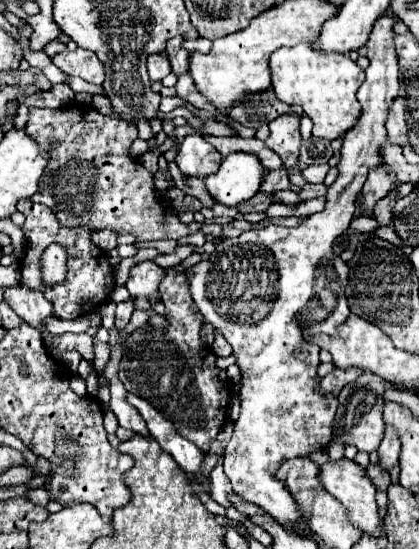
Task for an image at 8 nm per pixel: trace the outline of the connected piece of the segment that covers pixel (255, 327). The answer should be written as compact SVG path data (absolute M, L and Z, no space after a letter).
M381 16L373 26L369 42L367 42L367 58L371 60L365 70L365 80L357 92L357 100L361 102L361 116L357 124L345 132L341 160L337 164L339 176L329 186L325 210L309 216L297 228L283 228L277 224L269 224L261 230L243 232L237 238L221 240L207 260L185 270L185 278L193 292L193 300L203 314L205 322L211 324L223 338L231 344L233 356L241 368L241 412L235 420L235 430L225 448L225 474L233 486L233 492L243 500L259 506L267 514L271 514L277 522L289 522L289 526L301 526L301 530L309 530L297 518L297 504L291 500L291 494L275 480L277 468L297 456L307 456L317 450L325 450L331 444L331 422L337 410L335 396L321 396L319 392L319 346L309 346L307 338L315 334L335 336L339 326L349 318L345 286L349 278L347 264L333 252L333 244L337 236L341 236L353 216L355 216L355 198L361 192L369 168L381 164L379 148L387 142L385 120L389 102L399 96L399 68L397 54L393 46L393 20L389 16Z

